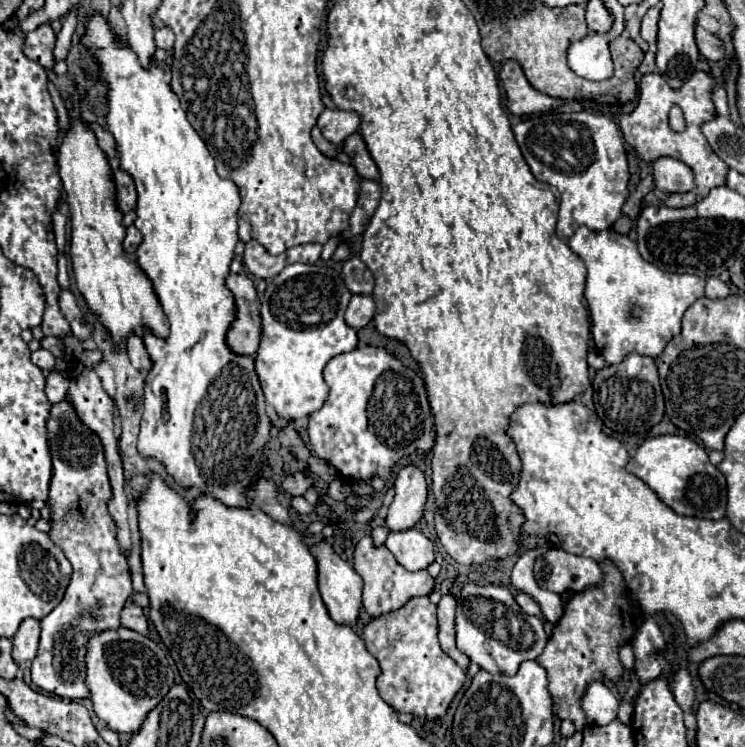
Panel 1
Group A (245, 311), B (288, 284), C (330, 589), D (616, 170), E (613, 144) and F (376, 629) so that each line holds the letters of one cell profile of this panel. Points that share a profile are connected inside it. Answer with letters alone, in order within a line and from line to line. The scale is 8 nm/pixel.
A
B
C
D E
F

